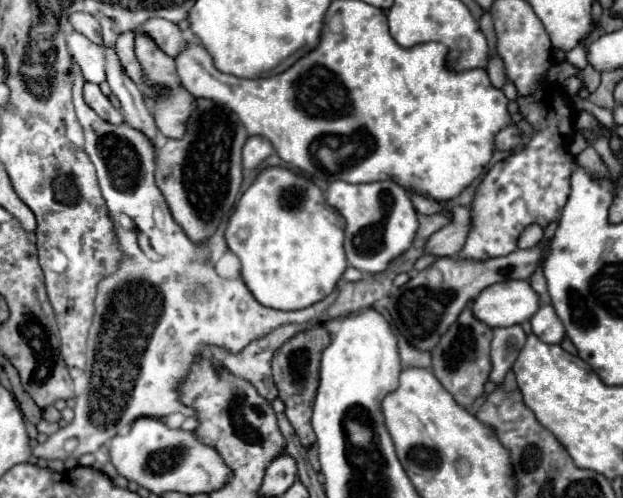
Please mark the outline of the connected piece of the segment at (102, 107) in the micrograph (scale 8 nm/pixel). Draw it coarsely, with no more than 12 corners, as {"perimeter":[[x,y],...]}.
{"perimeter":[[85,82],[83,98],[103,120],[123,122],[97,84]]}

